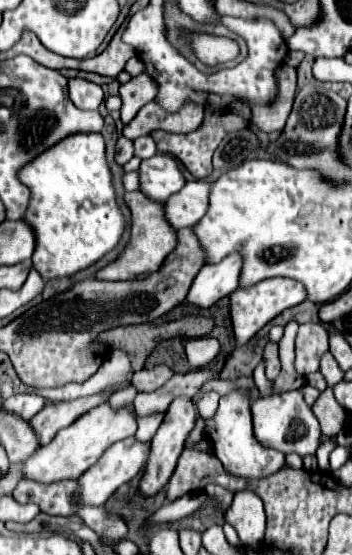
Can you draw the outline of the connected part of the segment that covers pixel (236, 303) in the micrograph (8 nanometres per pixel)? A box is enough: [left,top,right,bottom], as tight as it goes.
[229,277,305,345]

